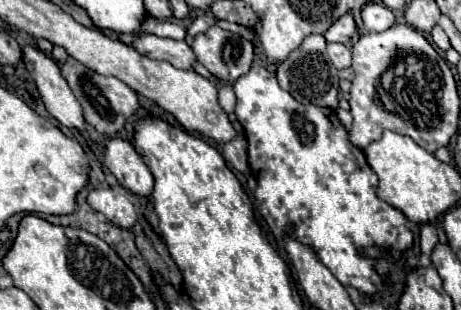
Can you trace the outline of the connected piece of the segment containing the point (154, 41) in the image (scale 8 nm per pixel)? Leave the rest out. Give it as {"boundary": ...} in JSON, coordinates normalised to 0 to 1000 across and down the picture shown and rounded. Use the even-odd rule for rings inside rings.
{"boundary":[[[308,110],[291,123],[286,148],[321,187],[360,194],[390,226],[416,226],[425,200],[425,181],[416,155],[403,142],[403,129],[373,129],[373,123],[347,123],[334,110]]]}

